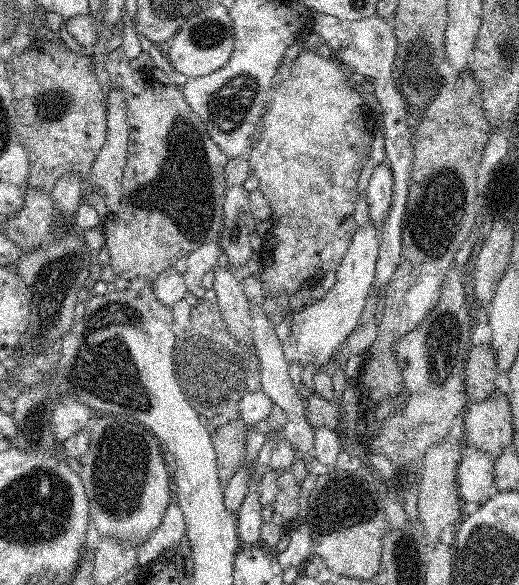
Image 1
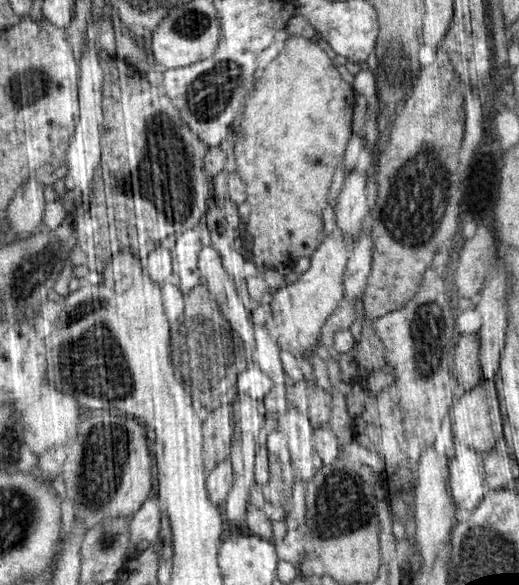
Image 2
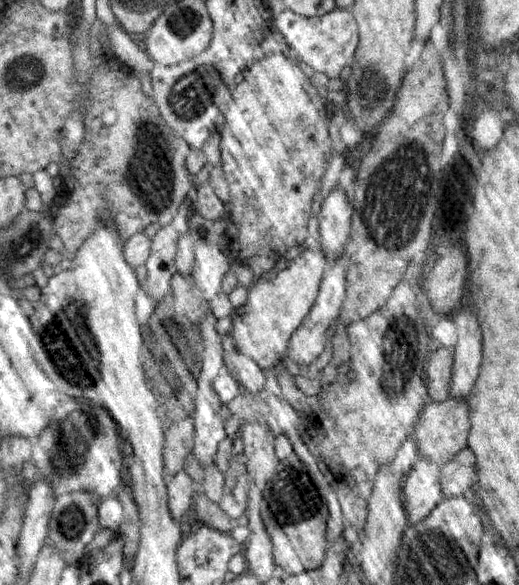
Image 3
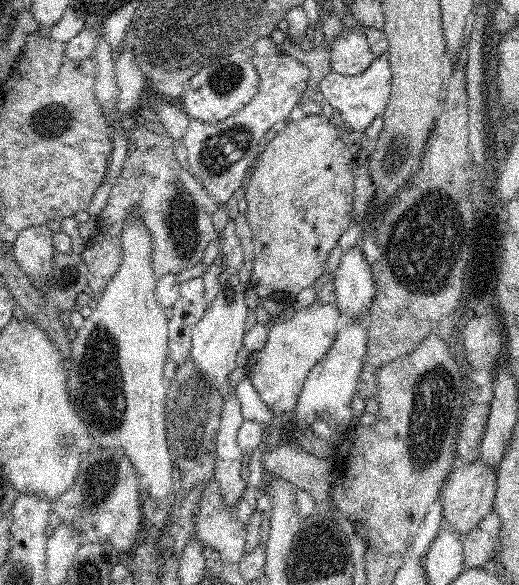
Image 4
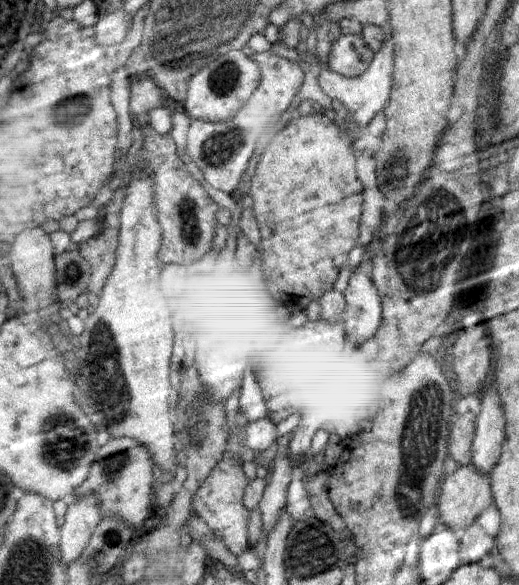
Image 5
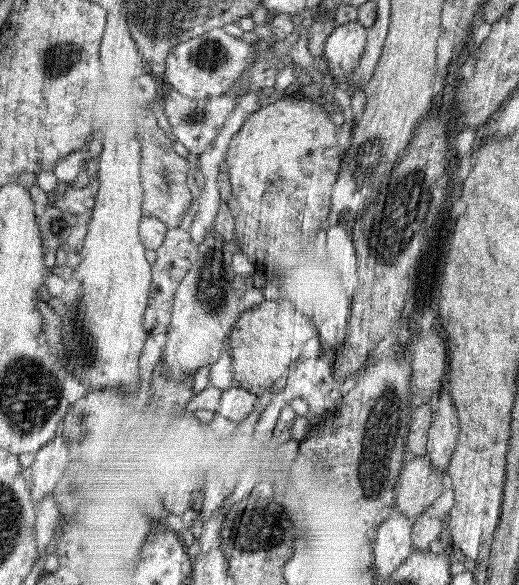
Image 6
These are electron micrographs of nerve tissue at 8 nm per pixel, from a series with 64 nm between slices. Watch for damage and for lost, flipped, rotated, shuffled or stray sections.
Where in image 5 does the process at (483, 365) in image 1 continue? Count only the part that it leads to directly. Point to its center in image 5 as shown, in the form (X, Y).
(463, 426)

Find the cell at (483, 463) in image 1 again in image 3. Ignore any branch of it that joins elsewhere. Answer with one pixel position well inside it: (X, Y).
(423, 490)

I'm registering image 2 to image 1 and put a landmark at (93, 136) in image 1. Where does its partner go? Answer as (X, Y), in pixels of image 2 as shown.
(61, 126)

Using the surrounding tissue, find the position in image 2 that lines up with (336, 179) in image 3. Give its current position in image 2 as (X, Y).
(356, 176)

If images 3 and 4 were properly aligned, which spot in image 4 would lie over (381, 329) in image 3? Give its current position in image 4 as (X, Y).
(412, 372)

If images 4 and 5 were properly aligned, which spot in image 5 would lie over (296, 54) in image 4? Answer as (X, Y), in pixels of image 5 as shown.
(287, 45)

